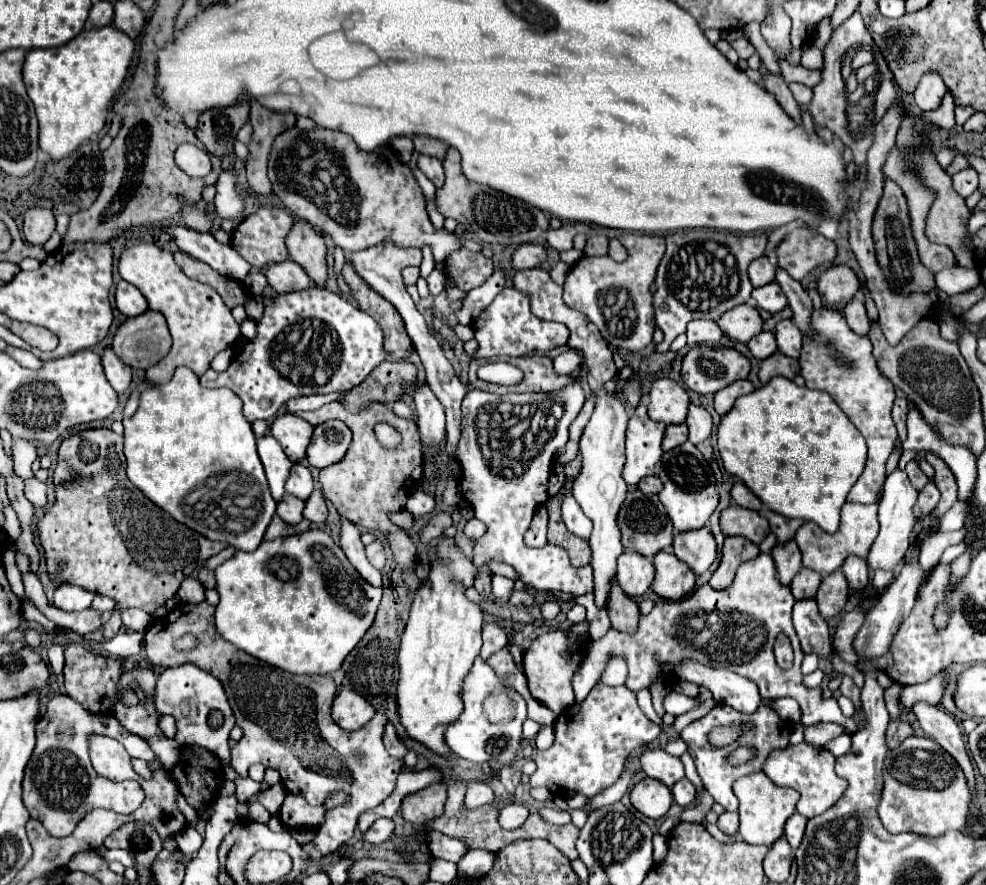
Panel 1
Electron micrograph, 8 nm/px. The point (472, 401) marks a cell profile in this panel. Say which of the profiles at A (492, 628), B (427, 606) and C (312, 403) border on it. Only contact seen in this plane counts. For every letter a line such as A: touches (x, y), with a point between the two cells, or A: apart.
A: apart
B: touches (474, 564)
C: apart

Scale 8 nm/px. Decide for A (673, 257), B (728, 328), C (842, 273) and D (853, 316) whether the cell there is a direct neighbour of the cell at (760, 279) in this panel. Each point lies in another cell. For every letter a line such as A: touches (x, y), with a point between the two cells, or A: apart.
A: touches (747, 271)
B: apart
C: apart
D: apart

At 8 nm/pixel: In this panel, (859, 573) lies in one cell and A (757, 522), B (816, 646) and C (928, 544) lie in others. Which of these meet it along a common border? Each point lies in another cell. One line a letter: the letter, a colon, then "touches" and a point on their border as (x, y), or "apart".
A: apart
B: apart
C: apart

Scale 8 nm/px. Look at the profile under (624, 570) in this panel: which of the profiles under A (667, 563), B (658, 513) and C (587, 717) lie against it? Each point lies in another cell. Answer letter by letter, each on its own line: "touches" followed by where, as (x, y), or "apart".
A: touches (654, 572)
B: touches (637, 552)
C: apart

